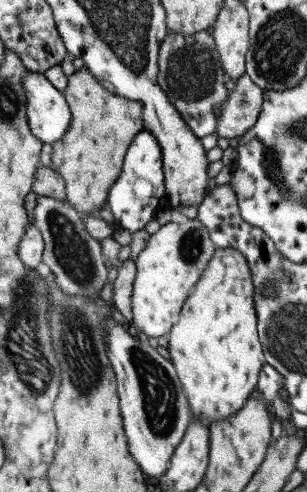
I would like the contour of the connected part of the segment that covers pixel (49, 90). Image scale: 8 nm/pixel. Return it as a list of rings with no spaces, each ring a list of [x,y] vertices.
[[[32,72],[22,81],[25,92],[26,117],[31,133],[43,144],[54,144],[60,140],[71,124],[71,110],[63,91],[59,91],[44,73]]]

